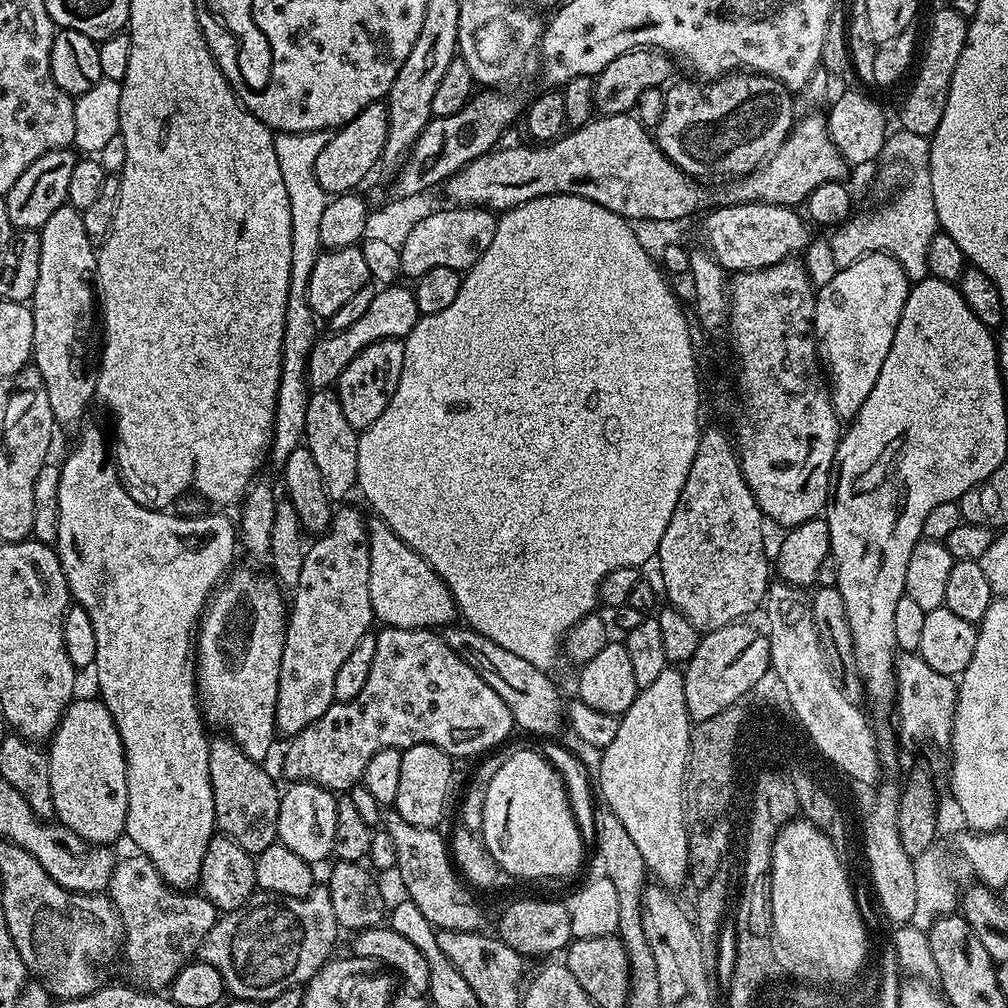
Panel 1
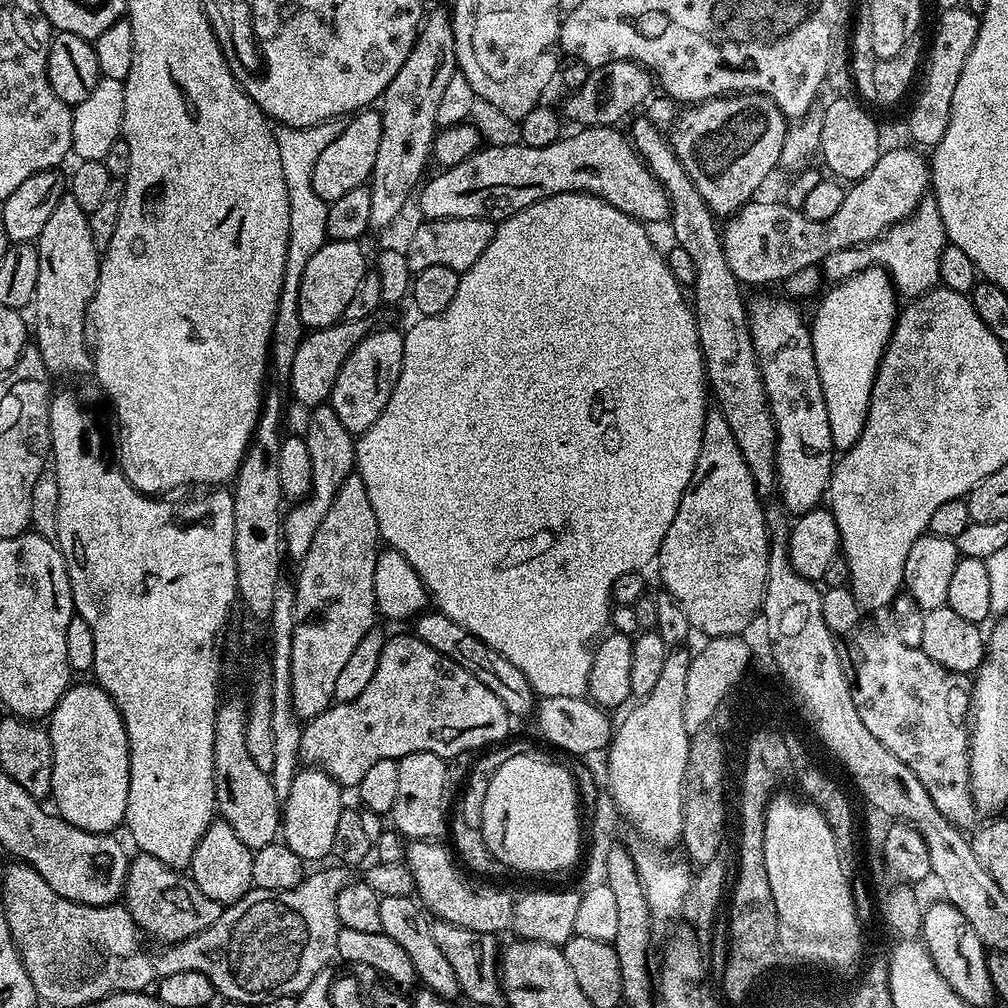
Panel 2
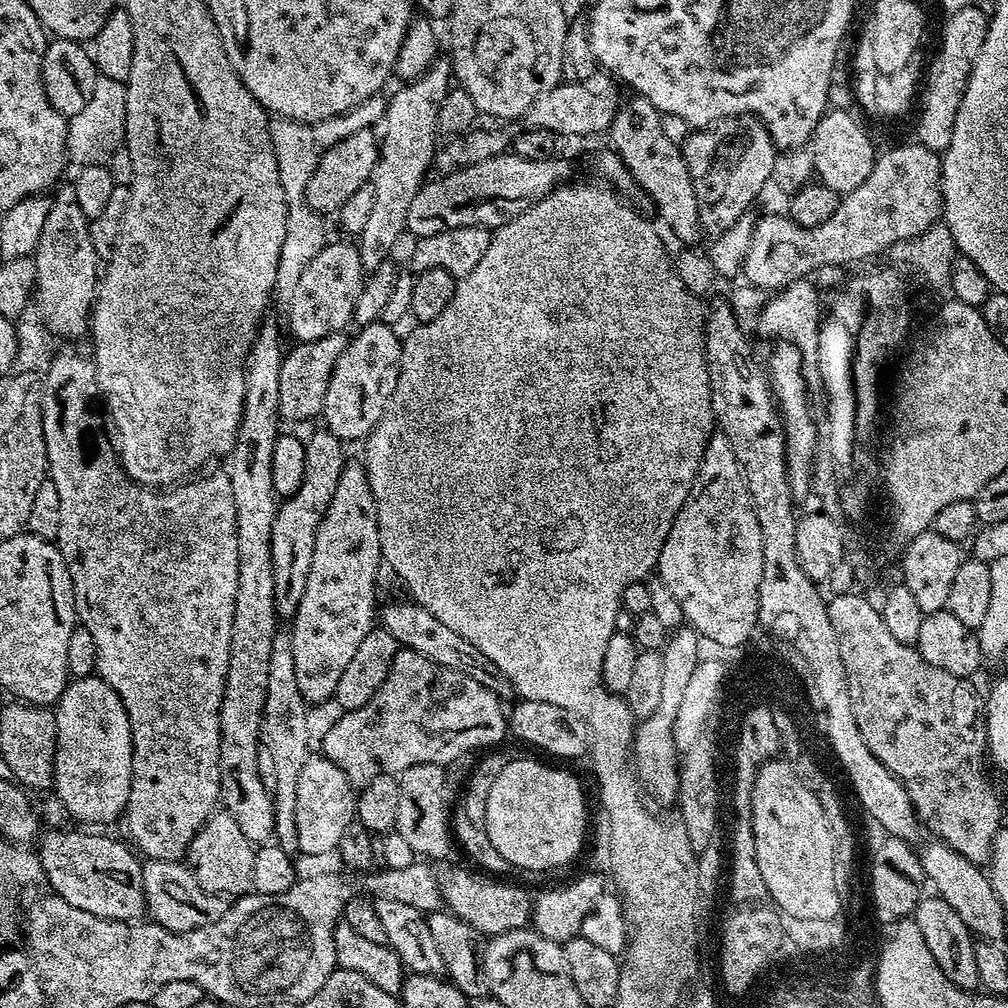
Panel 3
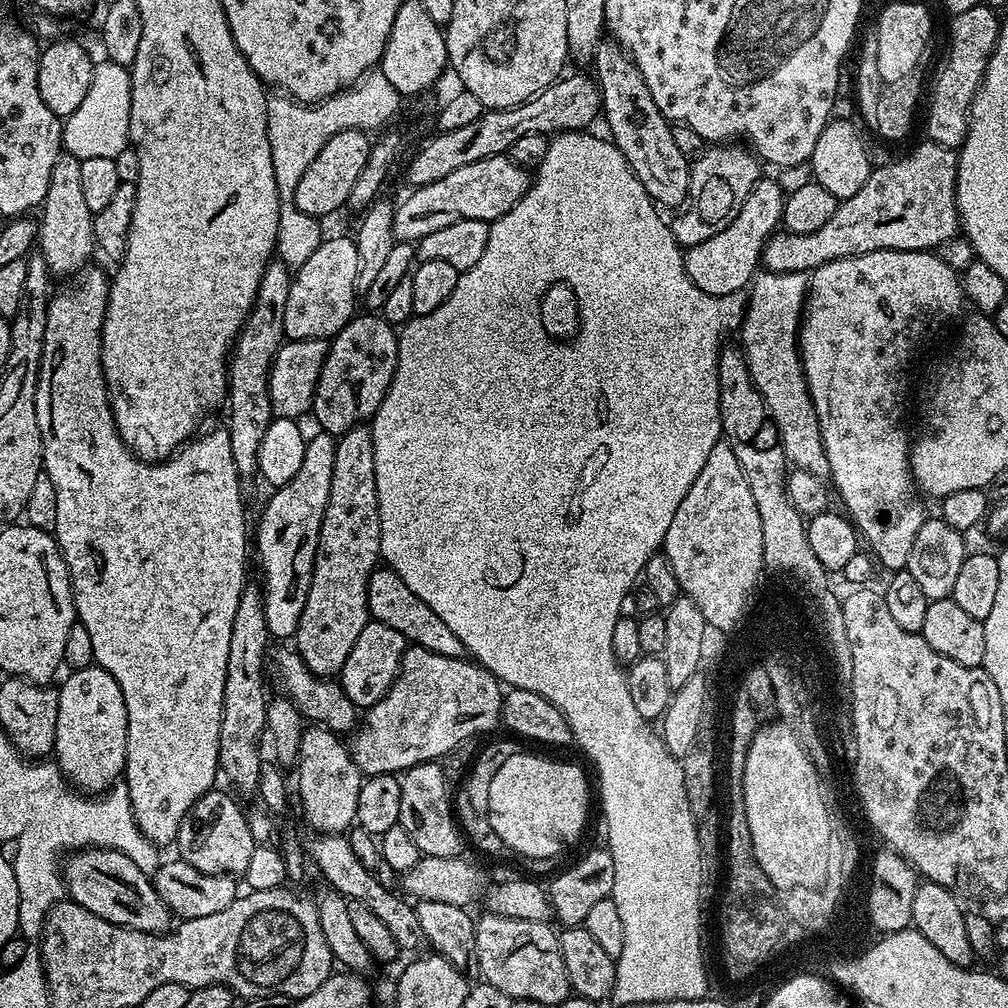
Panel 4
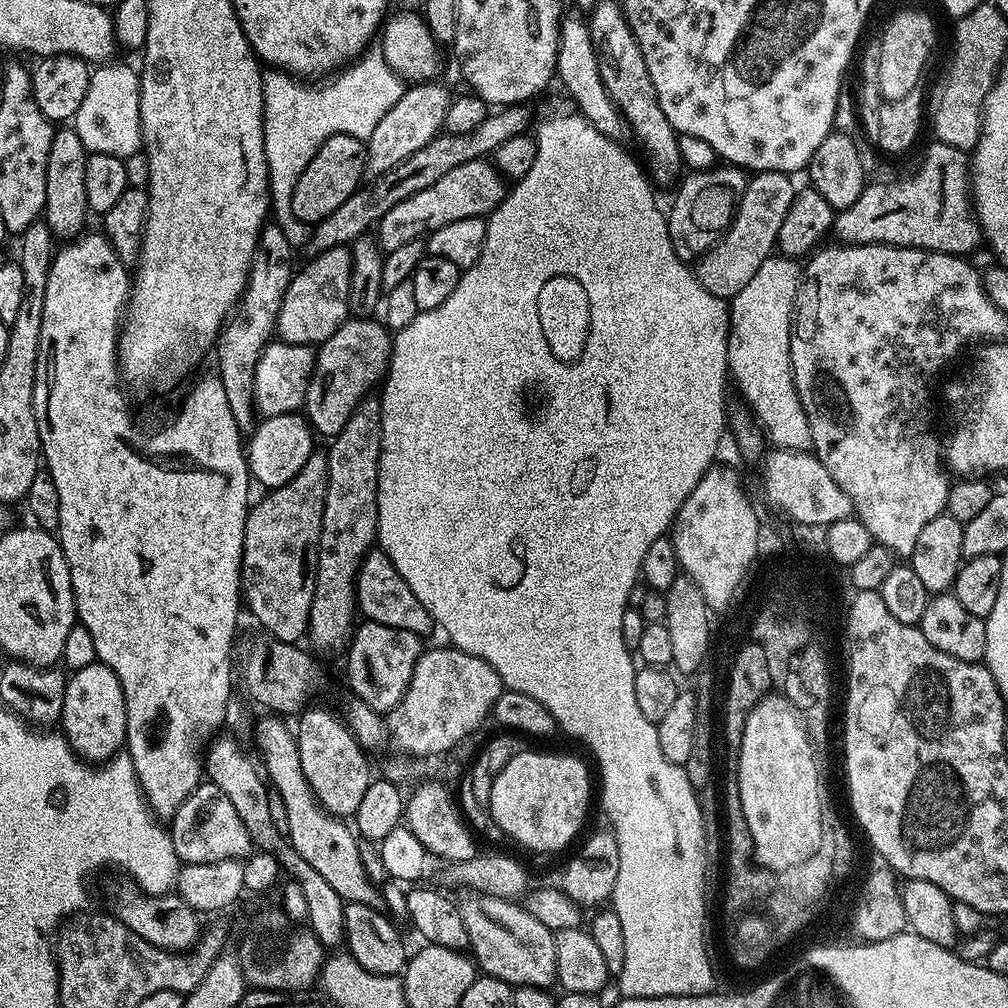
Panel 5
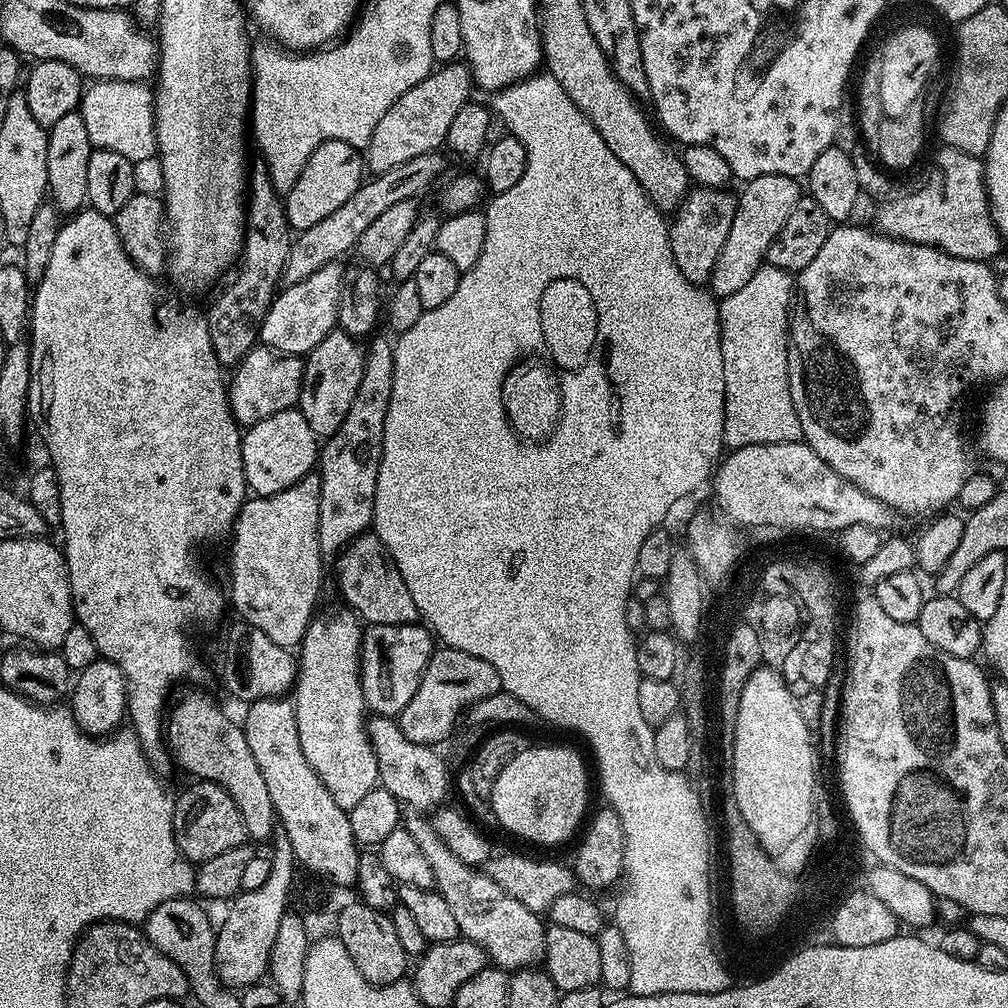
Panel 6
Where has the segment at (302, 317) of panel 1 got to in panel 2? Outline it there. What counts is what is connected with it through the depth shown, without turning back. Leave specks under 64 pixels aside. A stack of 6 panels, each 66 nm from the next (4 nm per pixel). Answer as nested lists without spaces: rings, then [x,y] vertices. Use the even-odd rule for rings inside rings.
[[[337,118],[325,120],[323,124],[316,124],[312,128],[285,128],[275,129],[276,141],[278,142],[278,155],[282,158],[282,174],[286,178],[286,190],[290,198],[290,234],[286,246],[286,270],[282,278],[282,290],[280,301],[276,311],[276,321],[272,327],[272,347],[270,349],[270,364],[280,375],[287,378],[290,374],[290,366],[298,346],[303,342],[306,329],[302,318],[298,318],[298,286],[302,286],[302,273],[310,258],[328,240],[326,230],[326,214],[328,213],[329,201],[318,198],[318,194],[312,192],[312,175],[314,174],[314,162],[318,162],[322,150],[342,134],[345,121]]]

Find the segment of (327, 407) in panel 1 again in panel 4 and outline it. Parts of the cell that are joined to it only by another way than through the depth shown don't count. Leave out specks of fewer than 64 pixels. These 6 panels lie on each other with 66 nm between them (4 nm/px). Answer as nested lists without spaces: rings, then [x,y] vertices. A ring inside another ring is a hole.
[[[323,430],[317,431],[317,436],[309,435],[304,445],[304,457],[302,458],[302,466],[298,466],[298,474],[294,474],[294,478],[288,484],[283,484],[280,488],[275,489],[268,500],[268,505],[264,508],[264,513],[260,516],[260,521],[254,524],[254,556],[260,559],[260,568],[264,571],[264,580],[262,579],[262,591],[264,593],[264,609],[266,610],[266,622],[268,623],[268,635],[280,640],[295,637],[300,619],[302,618],[302,610],[306,610],[306,598],[310,594],[310,582],[314,574],[314,566],[316,565],[316,551],[318,550],[318,534],[322,530],[322,518],[326,514],[326,506],[330,498],[330,481],[334,478],[334,454],[336,453],[337,437],[331,436],[329,432]]]

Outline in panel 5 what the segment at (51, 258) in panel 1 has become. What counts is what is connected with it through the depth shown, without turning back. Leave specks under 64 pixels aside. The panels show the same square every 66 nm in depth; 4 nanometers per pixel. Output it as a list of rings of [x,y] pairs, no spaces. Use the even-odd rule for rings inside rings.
[[[60,126],[53,131],[52,149],[46,168],[46,202],[42,216],[57,241],[74,240],[85,231],[84,223],[90,217],[86,202],[86,162],[89,155],[82,146],[82,138],[78,138],[75,127]]]

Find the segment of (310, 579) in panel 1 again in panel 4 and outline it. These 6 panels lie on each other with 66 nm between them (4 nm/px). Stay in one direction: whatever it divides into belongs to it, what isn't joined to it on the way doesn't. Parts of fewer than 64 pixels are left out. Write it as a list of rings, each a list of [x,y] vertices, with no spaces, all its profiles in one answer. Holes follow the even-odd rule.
[[[357,426],[344,433],[336,442],[334,454],[334,478],[330,481],[330,498],[326,514],[322,518],[322,530],[318,534],[316,565],[310,582],[310,594],[306,598],[306,610],[302,610],[300,625],[294,637],[295,651],[316,676],[335,677],[342,670],[350,649],[362,626],[370,619],[368,614],[368,579],[377,567],[380,555],[380,515],[378,514],[378,486],[374,482],[374,442],[368,426]]]

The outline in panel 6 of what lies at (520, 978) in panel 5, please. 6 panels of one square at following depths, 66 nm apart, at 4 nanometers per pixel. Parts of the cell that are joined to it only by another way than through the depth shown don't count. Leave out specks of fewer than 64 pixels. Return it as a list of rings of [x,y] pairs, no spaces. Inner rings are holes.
[[[408,815],[403,817],[402,826],[411,834],[414,842],[418,842],[418,850],[426,854],[435,891],[440,892],[450,905],[454,919],[458,922],[460,936],[482,946],[495,967],[515,970],[539,965],[544,959],[545,921],[537,913],[526,910],[518,898],[510,898],[510,894],[506,894],[498,882],[490,879],[487,871],[462,862],[458,854],[454,854],[454,850],[450,850],[450,846],[438,838],[427,815]]]

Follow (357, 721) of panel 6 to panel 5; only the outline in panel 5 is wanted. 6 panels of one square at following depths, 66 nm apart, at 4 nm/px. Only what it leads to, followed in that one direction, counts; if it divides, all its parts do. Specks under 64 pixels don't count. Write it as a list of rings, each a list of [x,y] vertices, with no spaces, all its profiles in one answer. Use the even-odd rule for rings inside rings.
[[[305,707],[299,713],[300,725],[294,728],[298,758],[302,758],[302,774],[306,774],[310,790],[328,813],[341,818],[355,817],[366,794],[366,786],[374,779],[373,773],[368,773],[365,749],[333,709],[332,713],[328,708],[312,707]]]

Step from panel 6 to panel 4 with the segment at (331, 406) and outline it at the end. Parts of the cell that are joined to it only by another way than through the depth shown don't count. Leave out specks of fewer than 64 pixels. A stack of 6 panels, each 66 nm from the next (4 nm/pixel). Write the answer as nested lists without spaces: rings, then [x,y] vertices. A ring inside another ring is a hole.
[[[363,314],[353,316],[352,321],[337,336],[331,337],[326,362],[322,366],[322,374],[318,376],[318,386],[314,390],[311,415],[316,416],[317,422],[320,423],[319,427],[323,431],[337,438],[349,432],[351,428],[371,421],[376,411],[380,409],[382,398],[386,398],[390,390],[390,382],[398,366],[400,340],[397,329],[389,324],[383,315],[368,315],[372,316],[363,316]]]

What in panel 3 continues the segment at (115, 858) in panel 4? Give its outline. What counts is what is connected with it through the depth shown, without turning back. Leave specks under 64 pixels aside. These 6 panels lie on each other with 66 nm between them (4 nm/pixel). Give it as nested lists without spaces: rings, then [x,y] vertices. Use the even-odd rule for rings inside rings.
[[[96,830],[80,831],[84,832],[48,832],[41,838],[40,870],[52,887],[49,889],[70,906],[78,906],[78,910],[87,910],[98,918],[139,921],[146,912],[141,857],[112,836],[99,836]]]

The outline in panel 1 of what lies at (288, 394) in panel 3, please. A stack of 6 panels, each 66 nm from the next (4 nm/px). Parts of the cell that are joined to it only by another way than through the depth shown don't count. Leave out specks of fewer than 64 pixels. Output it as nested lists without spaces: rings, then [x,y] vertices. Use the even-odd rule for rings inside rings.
[[[384,286],[376,293],[376,297],[370,302],[366,314],[358,318],[358,322],[346,326],[341,332],[329,331],[328,336],[321,335],[316,345],[310,350],[306,365],[306,379],[313,389],[328,390],[340,379],[342,370],[351,360],[357,356],[366,346],[370,346],[379,340],[398,340],[410,334],[414,326],[420,320],[418,302],[414,298],[412,288],[400,288],[401,286]]]

